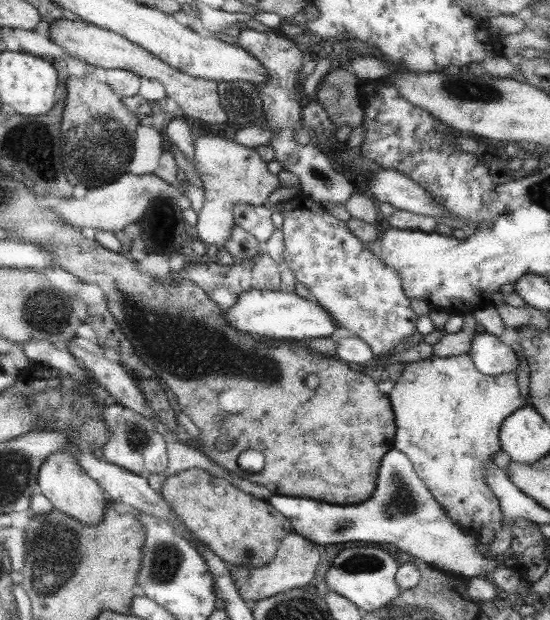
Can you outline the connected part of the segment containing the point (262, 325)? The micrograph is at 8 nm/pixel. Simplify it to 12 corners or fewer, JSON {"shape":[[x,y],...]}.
{"shape":[[281,290],[242,292],[223,313],[256,339],[332,337],[316,301]]}

